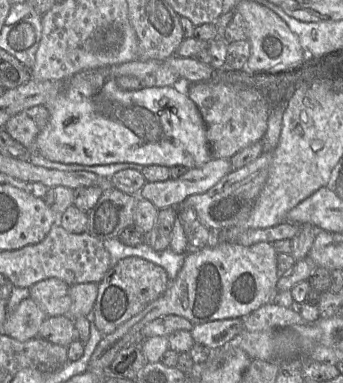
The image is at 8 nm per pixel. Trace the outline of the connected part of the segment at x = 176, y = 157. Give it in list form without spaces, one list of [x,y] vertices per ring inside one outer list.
[[[110,67],[88,69],[66,81],[63,91],[45,106],[49,110],[50,119],[36,138],[36,152],[51,161],[89,166],[136,163],[171,168],[181,165],[191,169],[212,159],[206,137],[206,125],[183,85],[124,90],[118,86]]]

